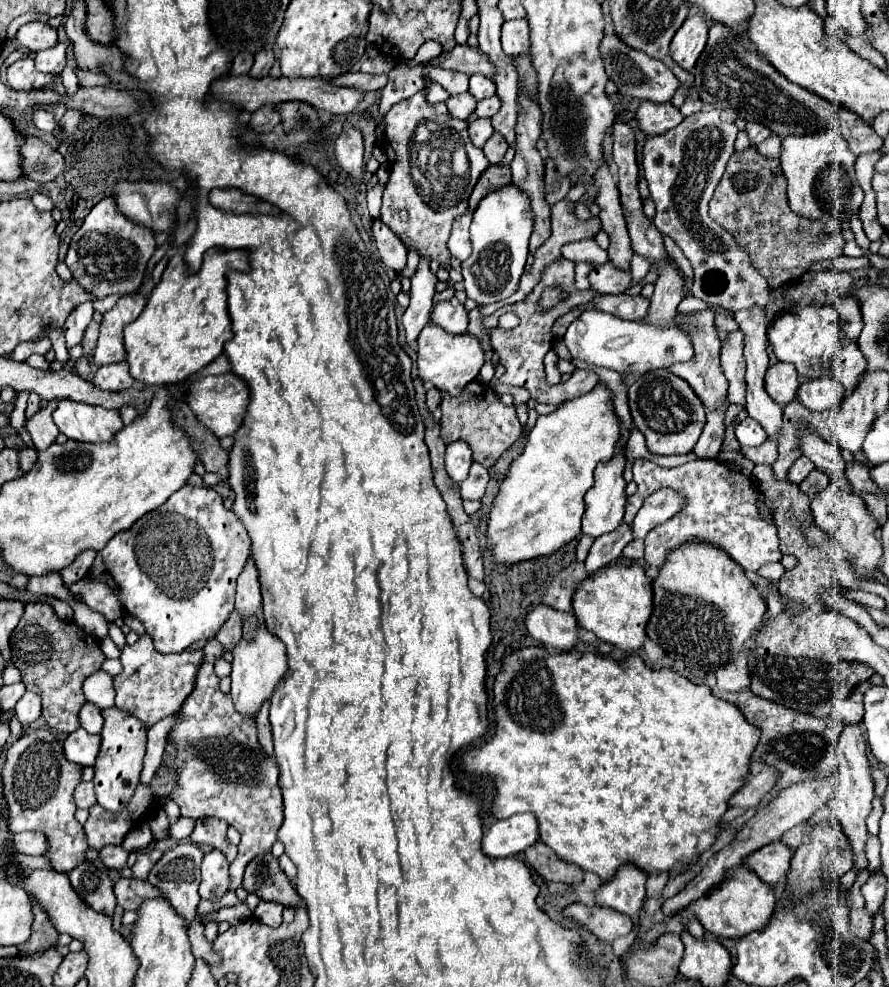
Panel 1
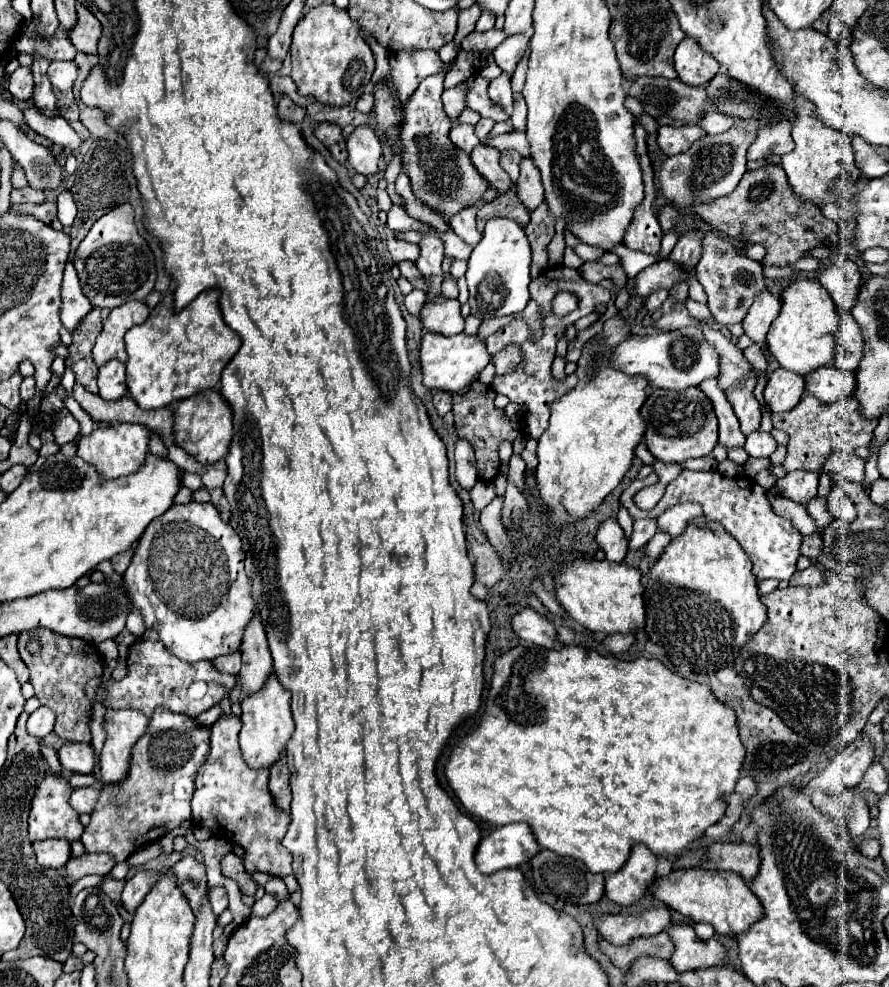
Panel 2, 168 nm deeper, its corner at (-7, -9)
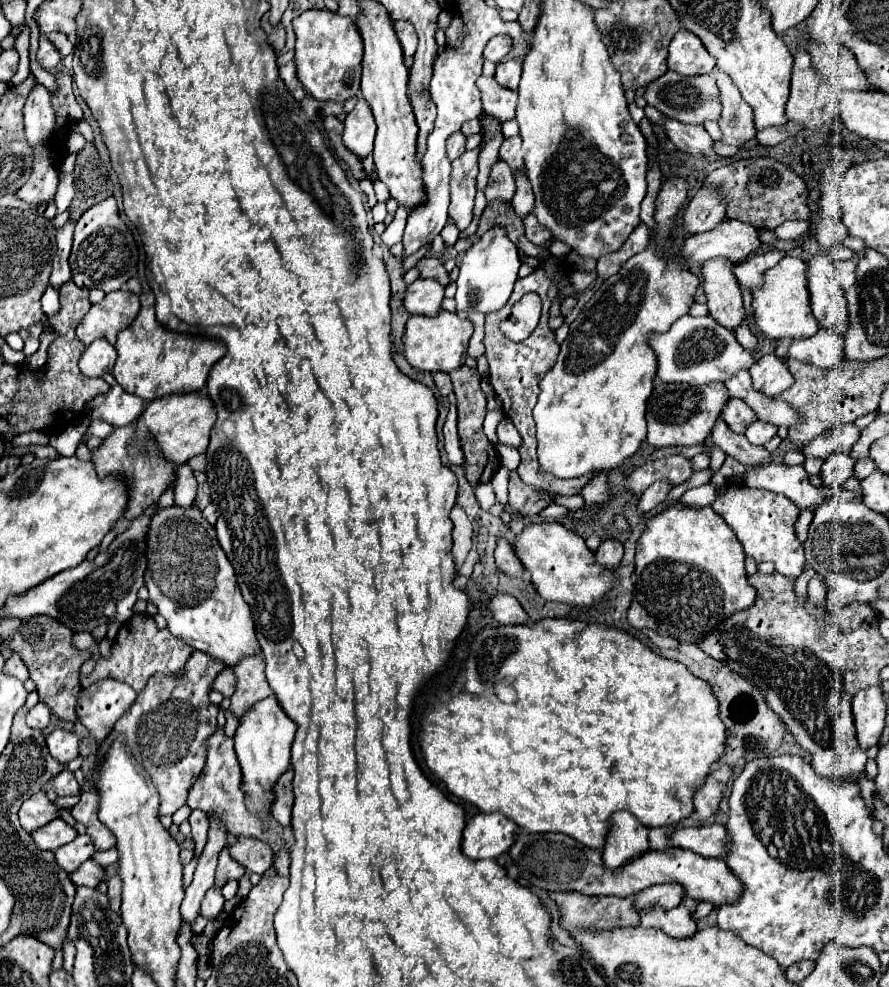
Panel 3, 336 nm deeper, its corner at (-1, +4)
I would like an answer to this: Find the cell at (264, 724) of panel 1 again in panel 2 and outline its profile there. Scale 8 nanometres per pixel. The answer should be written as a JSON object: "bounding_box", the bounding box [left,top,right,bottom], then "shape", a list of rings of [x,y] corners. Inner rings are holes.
{"bounding_box":[270,758,292,812],"shape":[[[280,758],[272,768],[270,768],[270,794],[274,796],[274,804],[284,810],[290,812],[290,800],[292,800],[292,792],[290,792],[290,770],[286,770],[286,758]]]}

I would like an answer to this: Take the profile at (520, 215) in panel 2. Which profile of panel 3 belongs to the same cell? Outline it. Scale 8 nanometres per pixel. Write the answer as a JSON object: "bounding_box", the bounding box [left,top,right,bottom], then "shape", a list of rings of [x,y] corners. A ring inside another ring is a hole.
{"bounding_box":[476,201,548,257],"shape":[[[488,201],[486,209],[482,211],[480,215],[480,221],[478,221],[478,231],[476,235],[482,235],[484,231],[488,231],[492,225],[502,225],[506,227],[508,231],[508,237],[518,245],[518,249],[522,249],[526,255],[530,257],[544,257],[548,251],[542,249],[542,247],[536,247],[532,245],[526,235],[524,235],[524,225],[522,225],[522,219],[516,215],[514,207],[510,203],[504,203],[504,201]]]}

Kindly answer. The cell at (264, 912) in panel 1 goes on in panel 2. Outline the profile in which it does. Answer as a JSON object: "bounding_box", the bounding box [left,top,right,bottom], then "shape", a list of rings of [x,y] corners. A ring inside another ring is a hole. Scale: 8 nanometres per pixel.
{"bounding_box":[264,876,288,900],"shape":[[[272,876],[272,878],[264,884],[264,890],[266,890],[266,892],[272,892],[272,894],[278,894],[280,900],[286,900],[286,898],[288,898],[288,892],[286,892],[286,886],[284,886],[284,880],[278,878],[278,876]]]}

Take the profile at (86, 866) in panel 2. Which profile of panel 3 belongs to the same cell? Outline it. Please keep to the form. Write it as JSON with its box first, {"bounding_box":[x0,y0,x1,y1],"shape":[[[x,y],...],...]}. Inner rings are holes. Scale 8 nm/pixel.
{"bounding_box":[56,835,96,873],"shape":[[[78,835],[72,843],[66,843],[56,851],[56,863],[64,871],[72,873],[80,867],[80,863],[90,859],[94,853],[96,853],[96,847],[94,847],[92,839],[88,835]]]}

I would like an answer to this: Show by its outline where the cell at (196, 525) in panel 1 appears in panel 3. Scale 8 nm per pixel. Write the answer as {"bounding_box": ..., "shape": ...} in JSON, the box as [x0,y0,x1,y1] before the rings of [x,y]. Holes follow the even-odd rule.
{"bounding_box":[144,505,260,667],"shape":[[[172,505],[172,507],[160,509],[152,517],[150,529],[148,529],[146,559],[148,559],[148,571],[144,573],[144,585],[148,587],[150,603],[158,607],[158,613],[166,619],[166,627],[174,637],[178,637],[192,649],[204,651],[210,657],[224,661],[228,667],[236,665],[236,661],[244,655],[260,653],[250,607],[238,589],[234,569],[216,539],[214,525],[210,525],[204,519],[202,511],[196,505],[190,505],[190,507]]]}

